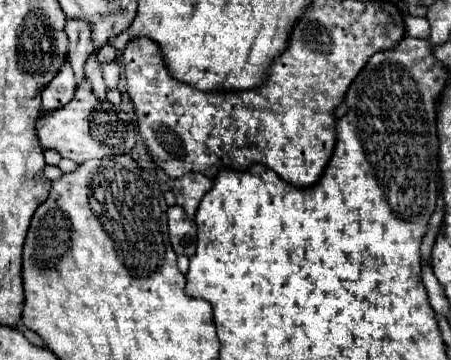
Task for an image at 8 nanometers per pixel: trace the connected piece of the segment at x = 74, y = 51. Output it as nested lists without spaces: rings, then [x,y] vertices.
[[[69,18],[65,24],[65,34],[69,38],[69,62],[73,66],[77,82],[85,80],[85,60],[87,56],[95,50],[93,48],[93,38],[91,38],[91,26],[89,22],[81,18]]]

